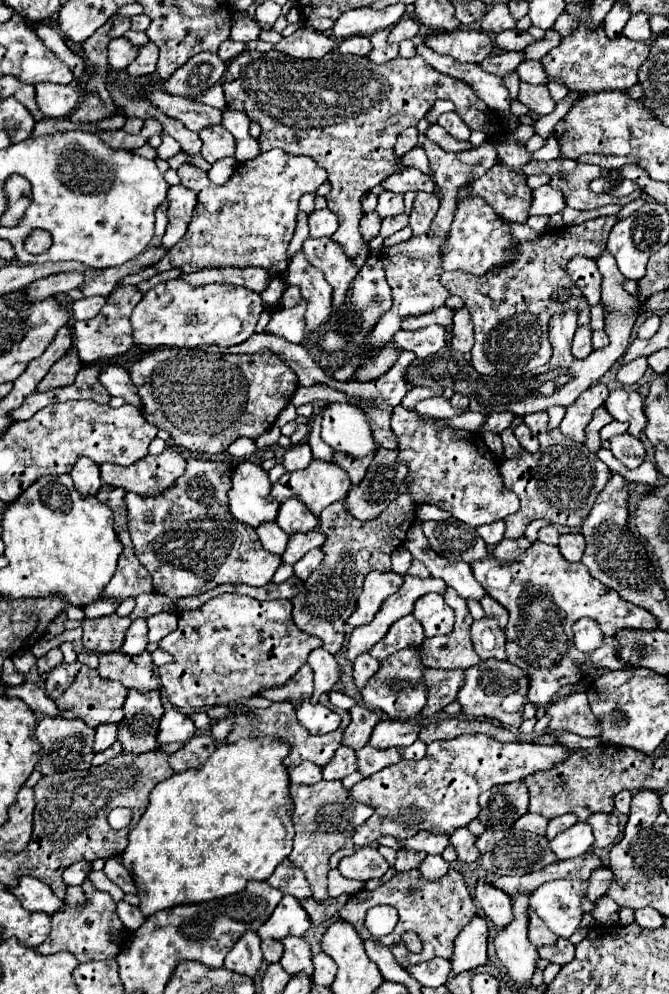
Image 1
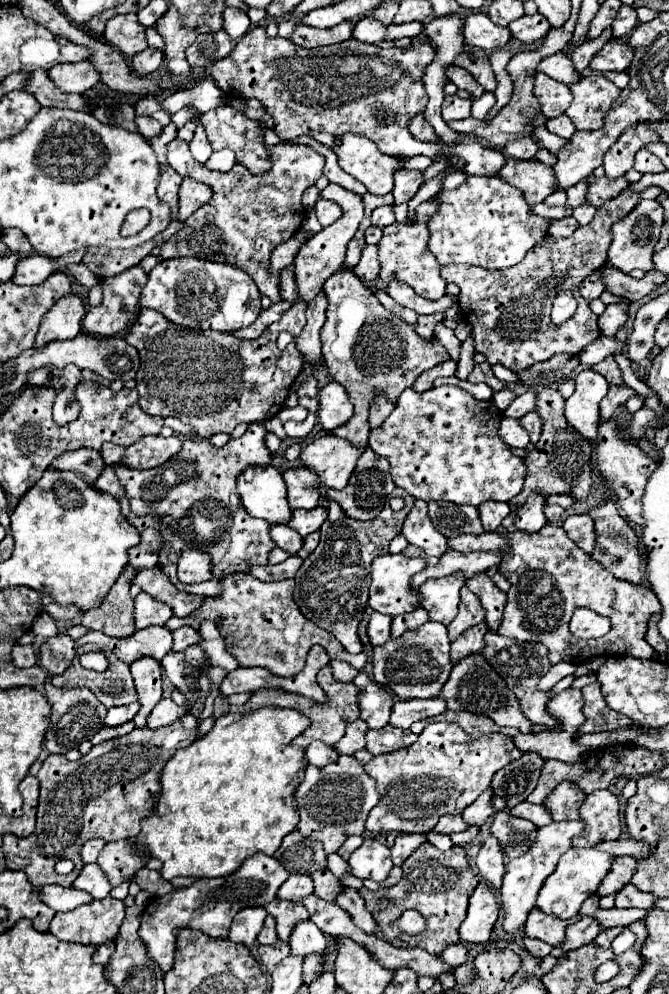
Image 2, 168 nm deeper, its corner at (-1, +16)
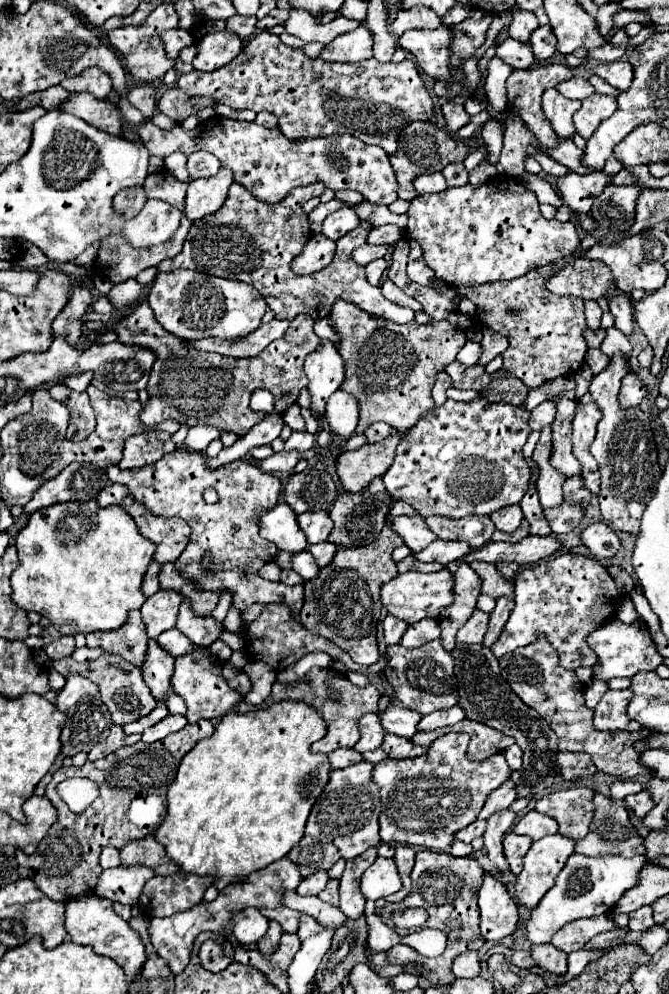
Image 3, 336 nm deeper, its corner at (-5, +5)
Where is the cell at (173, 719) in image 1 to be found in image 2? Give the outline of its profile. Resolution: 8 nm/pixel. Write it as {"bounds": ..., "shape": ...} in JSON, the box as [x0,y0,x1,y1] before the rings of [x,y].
{"bounds":[147,698,187,728],"shape":[[[163,698],[159,700],[159,704],[151,710],[149,718],[147,718],[147,726],[149,728],[163,728],[169,726],[173,722],[177,722],[179,718],[183,718],[187,714],[185,708],[177,706],[171,698]]]}

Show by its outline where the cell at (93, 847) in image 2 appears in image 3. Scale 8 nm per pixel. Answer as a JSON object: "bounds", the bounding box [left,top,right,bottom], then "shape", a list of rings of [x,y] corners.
{"bounds":[101,847,121,869],"shape":[[[105,847],[101,853],[101,867],[109,869],[109,867],[119,867],[121,859],[119,859],[119,849],[115,847]]]}

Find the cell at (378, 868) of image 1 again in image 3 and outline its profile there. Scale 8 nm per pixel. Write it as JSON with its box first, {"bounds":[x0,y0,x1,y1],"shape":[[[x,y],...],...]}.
{"bounds":[361,857,401,901],"shape":[[[377,857],[377,861],[361,877],[361,891],[367,899],[377,901],[401,889],[401,877],[393,859]]]}

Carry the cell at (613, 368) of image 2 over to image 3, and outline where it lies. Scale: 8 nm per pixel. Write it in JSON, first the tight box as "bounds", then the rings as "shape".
{"bounds":[585,349,609,375],"shape":[[[587,349],[585,353],[585,363],[593,369],[593,373],[597,375],[599,371],[603,371],[603,367],[607,367],[609,357],[605,353],[601,353],[601,349]]]}

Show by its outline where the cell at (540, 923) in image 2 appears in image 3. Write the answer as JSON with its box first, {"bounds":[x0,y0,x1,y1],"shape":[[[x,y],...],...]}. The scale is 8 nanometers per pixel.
{"bounds":[531,943,567,975],"shape":[[[551,943],[533,947],[531,957],[535,959],[537,967],[541,967],[549,973],[555,973],[555,975],[565,975],[567,973],[567,953],[555,949]]]}

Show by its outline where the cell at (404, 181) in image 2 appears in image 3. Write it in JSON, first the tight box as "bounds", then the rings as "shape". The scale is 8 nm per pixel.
{"bounds":[415,173,447,195],"shape":[[[429,173],[429,175],[421,175],[419,179],[415,179],[415,189],[419,195],[439,193],[439,191],[447,189],[447,181],[445,181],[443,173]]]}

